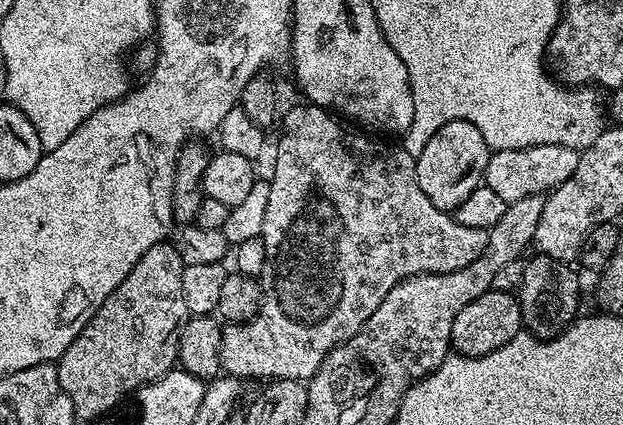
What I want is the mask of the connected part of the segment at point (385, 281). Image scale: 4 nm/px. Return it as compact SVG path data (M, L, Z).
M304 105L293 106L286 114L284 111L279 122L281 139L277 142L277 159L273 162L273 179L267 182L269 192L267 212L263 216L263 228L259 235L265 245L265 263L263 272L259 275L261 310L249 322L229 324L221 331L221 369L226 375L238 380L290 378L299 382L313 378L325 357L334 348L342 346L348 338L354 338L365 327L367 320L375 312L375 308L379 308L379 304L383 304L387 292L391 292L391 288L395 288L395 284L416 274L442 274L443 272L455 272L459 268L467 268L467 264L479 260L479 256L483 256L483 248L487 248L488 230L467 228L467 224L459 224L452 213L435 208L435 204L431 204L431 200L427 200L423 188L419 188L417 160L409 155L404 145L388 146L385 143L388 141L378 140L376 137L366 136L361 132L352 134L351 131L344 130L340 126L342 123L330 111L324 110L321 106Z

